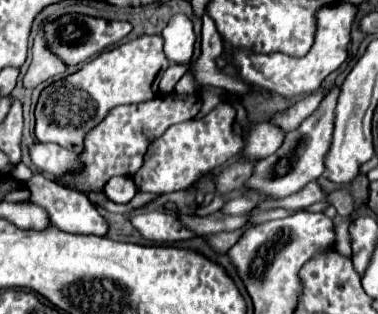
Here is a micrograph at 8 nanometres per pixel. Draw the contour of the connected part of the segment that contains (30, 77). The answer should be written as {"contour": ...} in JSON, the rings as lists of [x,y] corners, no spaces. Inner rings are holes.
{"contour":[[[43,30],[37,34],[35,44],[33,44],[33,60],[29,64],[29,70],[23,78],[25,88],[35,88],[37,84],[45,82],[47,78],[61,74],[67,70],[67,64],[63,64],[63,60],[59,60],[49,46],[43,42]]]}

